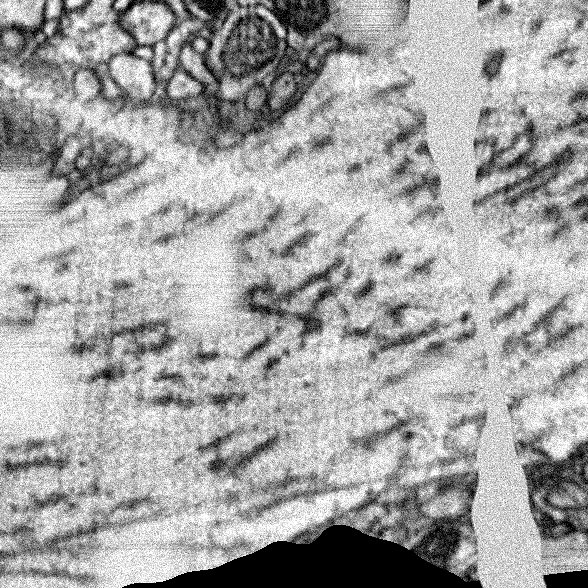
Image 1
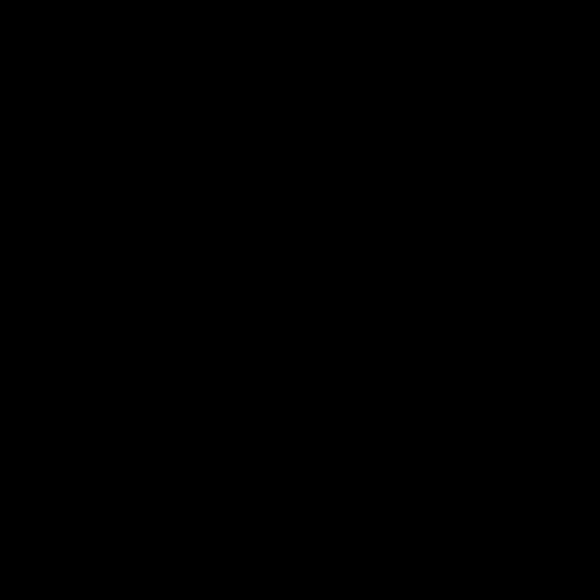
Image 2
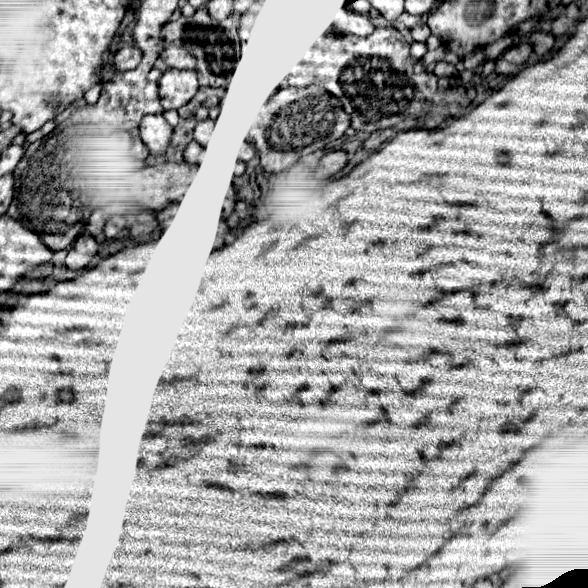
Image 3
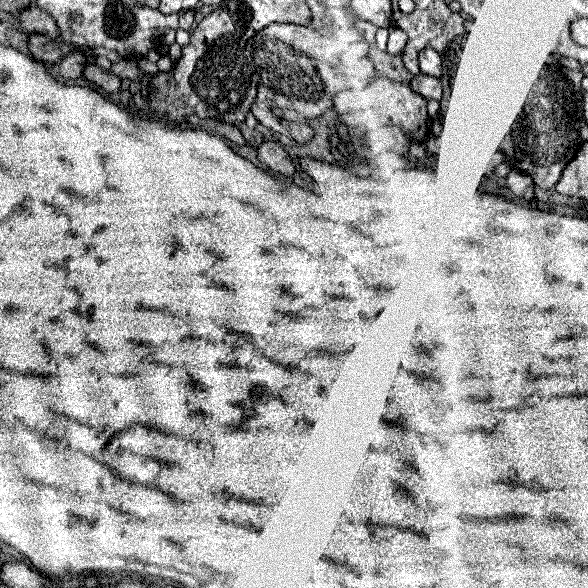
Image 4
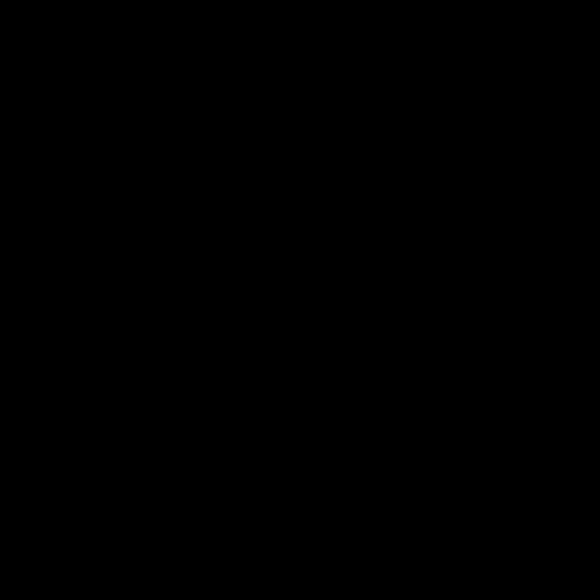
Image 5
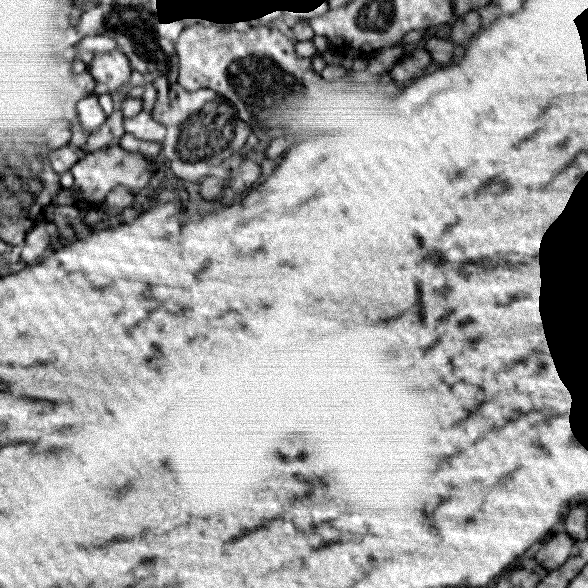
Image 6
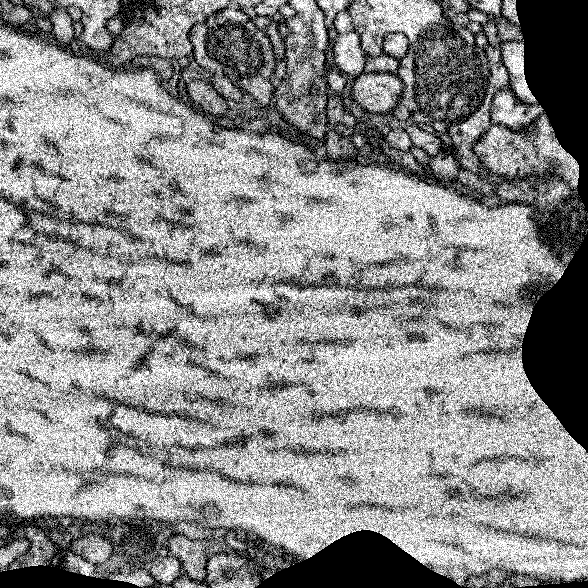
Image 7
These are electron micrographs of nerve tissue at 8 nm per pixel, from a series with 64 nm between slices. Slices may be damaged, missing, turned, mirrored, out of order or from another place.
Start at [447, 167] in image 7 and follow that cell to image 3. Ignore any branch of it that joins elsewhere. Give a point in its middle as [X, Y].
[84, 248]

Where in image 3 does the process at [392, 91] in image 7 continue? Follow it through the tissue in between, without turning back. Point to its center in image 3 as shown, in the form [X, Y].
[152, 188]

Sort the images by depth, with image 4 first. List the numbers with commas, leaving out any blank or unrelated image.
4, 6, 3, 1, 7

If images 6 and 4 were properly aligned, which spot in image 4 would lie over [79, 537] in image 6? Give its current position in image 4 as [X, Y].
[496, 471]

